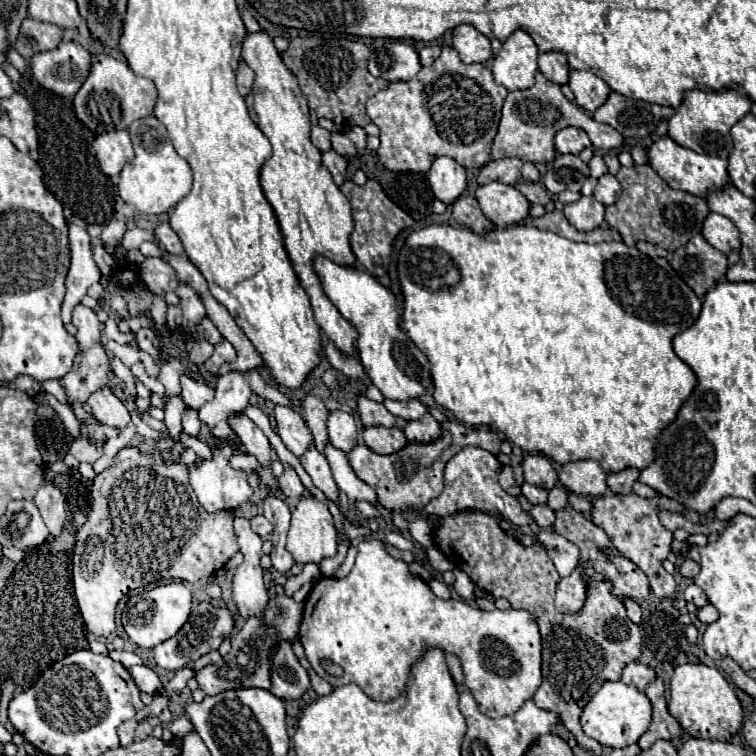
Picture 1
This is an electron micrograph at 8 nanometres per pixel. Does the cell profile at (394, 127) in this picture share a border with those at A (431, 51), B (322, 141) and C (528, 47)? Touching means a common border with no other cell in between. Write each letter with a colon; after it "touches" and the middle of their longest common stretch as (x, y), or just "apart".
A: touches (435, 58)
B: apart
C: touches (496, 81)

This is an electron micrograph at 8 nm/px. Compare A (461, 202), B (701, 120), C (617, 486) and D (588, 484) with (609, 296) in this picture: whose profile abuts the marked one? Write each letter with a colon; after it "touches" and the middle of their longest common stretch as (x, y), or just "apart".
A: touches (476, 231)
B: apart
C: touches (623, 468)
D: touches (586, 459)

